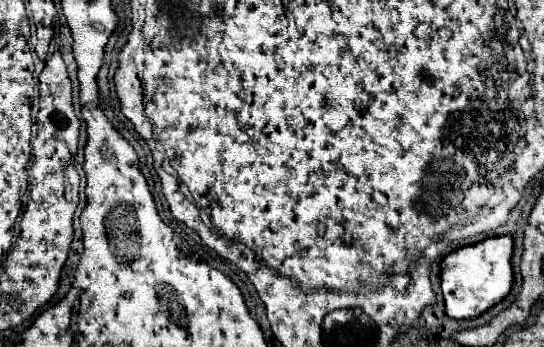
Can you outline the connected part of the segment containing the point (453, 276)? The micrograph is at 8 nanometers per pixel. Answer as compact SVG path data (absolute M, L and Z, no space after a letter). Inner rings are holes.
M499 235L461 247L441 261L441 291L445 299L445 313L451 319L475 319L503 301L513 289L513 237Z

